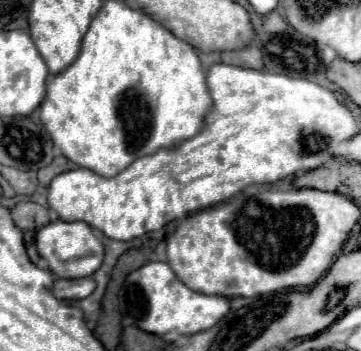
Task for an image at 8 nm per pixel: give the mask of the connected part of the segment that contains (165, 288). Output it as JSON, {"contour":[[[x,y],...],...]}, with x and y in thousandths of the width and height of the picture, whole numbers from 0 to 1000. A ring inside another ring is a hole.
{"contour":[[[404,749],[399,761],[366,772],[327,840],[332,892],[360,909],[366,926],[393,943],[454,954],[488,943],[499,954],[537,954],[593,932],[637,880],[626,846],[565,840],[521,823],[471,766],[465,749]]]}

